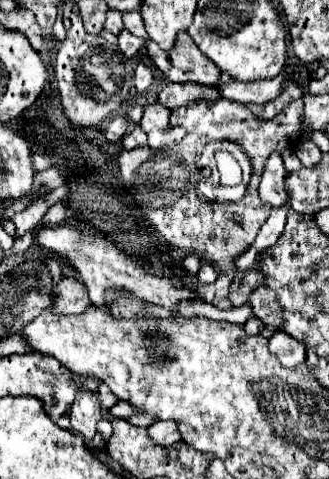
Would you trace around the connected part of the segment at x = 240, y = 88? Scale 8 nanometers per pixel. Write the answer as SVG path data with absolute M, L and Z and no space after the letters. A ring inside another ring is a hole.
M280 72L272 80L258 80L258 82L234 82L228 74L222 74L222 80L218 84L218 90L224 98L240 102L240 104L266 104L284 90L284 86L290 82L290 78Z

